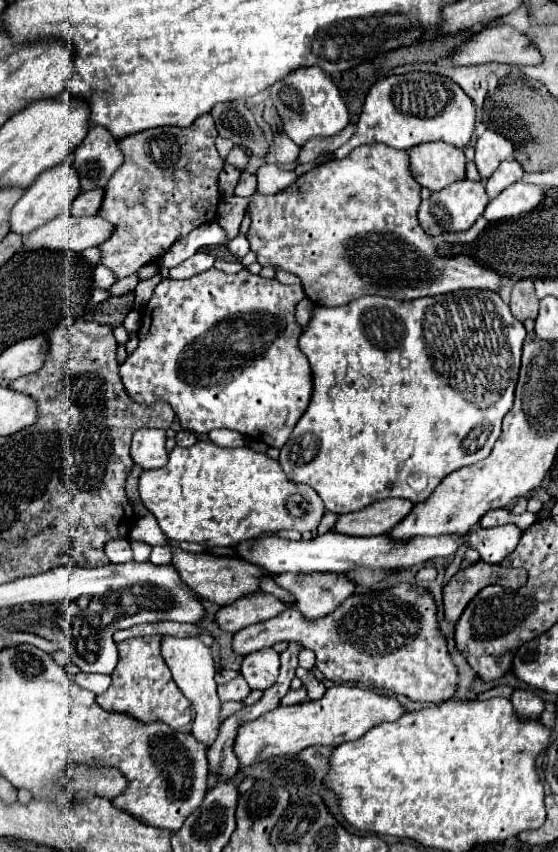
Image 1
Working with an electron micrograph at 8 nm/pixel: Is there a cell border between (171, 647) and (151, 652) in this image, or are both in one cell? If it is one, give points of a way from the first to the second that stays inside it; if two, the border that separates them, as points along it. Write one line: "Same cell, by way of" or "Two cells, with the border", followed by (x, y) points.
Two cells, with the border (164, 636), (161, 643), (161, 653), (165, 663), (167, 663), (171, 670), (177, 687), (181, 689), (185, 697), (191, 702), (193, 718), (190, 725)

